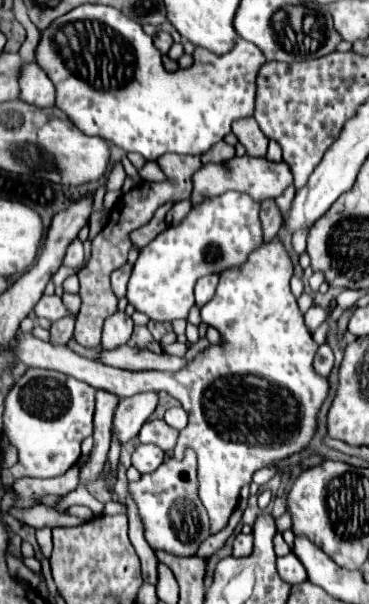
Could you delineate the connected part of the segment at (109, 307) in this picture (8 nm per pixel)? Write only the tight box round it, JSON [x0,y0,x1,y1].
[74,141,234,347]

